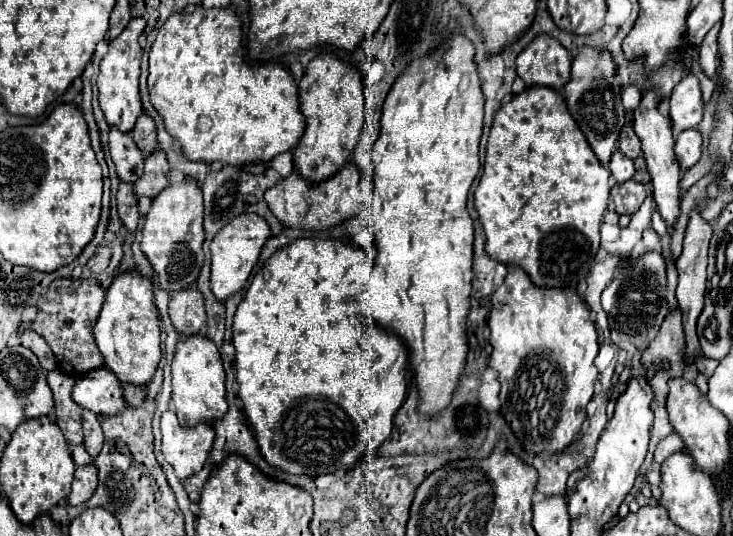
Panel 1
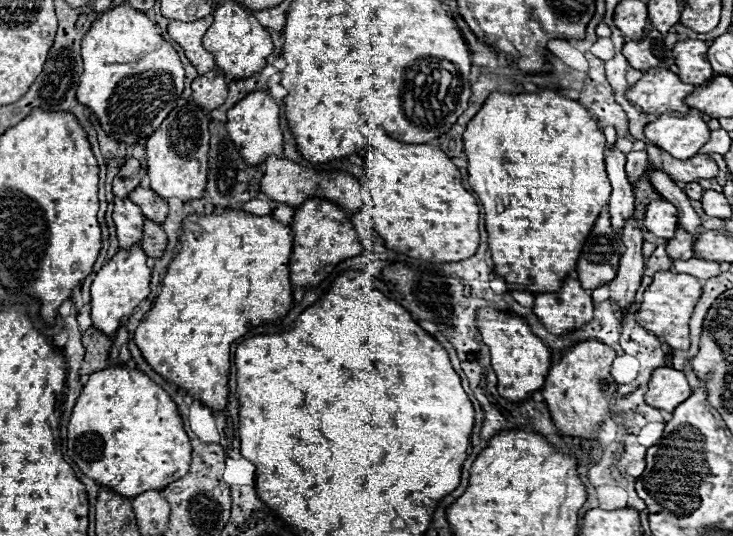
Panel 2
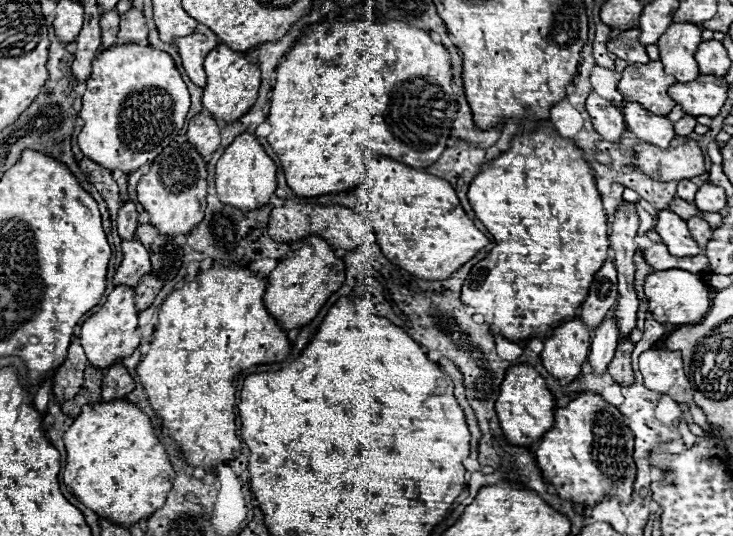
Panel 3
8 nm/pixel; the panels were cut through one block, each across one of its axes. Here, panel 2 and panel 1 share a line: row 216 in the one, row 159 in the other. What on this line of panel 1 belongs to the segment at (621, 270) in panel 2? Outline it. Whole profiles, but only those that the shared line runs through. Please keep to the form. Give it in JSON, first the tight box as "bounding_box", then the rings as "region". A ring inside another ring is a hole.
{"bounding_box":[620,122,642,160],"region":[[[628,122],[624,128],[622,128],[622,132],[620,132],[620,152],[622,154],[626,154],[630,160],[634,160],[634,158],[638,158],[642,152],[640,152],[640,144],[638,144],[638,136],[634,134],[634,128],[632,128],[632,124]]]}

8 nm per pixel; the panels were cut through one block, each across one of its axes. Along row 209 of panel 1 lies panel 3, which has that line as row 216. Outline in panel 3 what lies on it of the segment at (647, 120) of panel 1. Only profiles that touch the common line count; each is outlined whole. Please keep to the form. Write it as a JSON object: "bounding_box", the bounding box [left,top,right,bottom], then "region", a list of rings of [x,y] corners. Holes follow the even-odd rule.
{"bounding_box":[656,210,700,256],"region":[[[660,210],[658,212],[658,224],[656,224],[656,232],[662,238],[662,244],[668,246],[670,254],[674,256],[696,256],[700,254],[698,244],[690,238],[686,220],[678,218],[678,214],[670,212],[670,210]]]}

